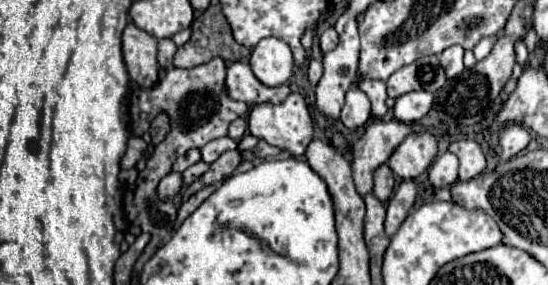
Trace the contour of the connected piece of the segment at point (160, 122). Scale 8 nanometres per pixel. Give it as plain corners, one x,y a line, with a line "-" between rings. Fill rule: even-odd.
165,115
155,117
149,131
151,131
151,137
153,137
153,145
155,145
157,141
163,141
165,135
169,133
169,117
165,117

